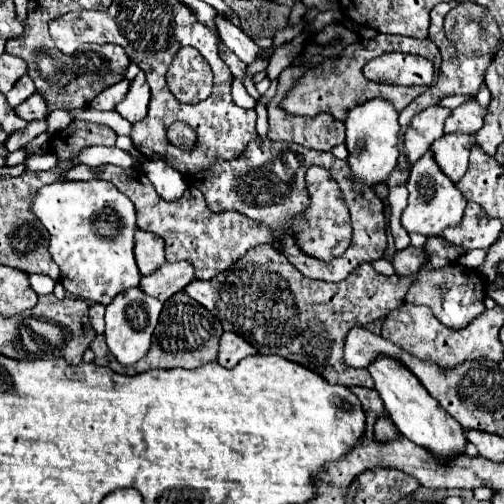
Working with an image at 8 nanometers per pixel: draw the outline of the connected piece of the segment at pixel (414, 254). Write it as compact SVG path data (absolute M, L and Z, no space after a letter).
M407 247L403 251L397 251L391 263L393 263L397 275L413 275L421 269L423 261L425 261L425 251L423 249L415 251L413 247Z

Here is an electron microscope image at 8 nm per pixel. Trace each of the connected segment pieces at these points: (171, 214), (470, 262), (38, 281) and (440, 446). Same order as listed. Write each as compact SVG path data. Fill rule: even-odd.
M103 165L99 179L113 183L135 203L139 229L163 237L167 261L183 261L183 259L189 261L195 267L197 279L213 279L221 271L229 269L231 263L241 259L247 249L261 243L273 243L273 235L263 223L253 221L237 211L213 213L203 201L195 197L181 197L175 199L173 203L161 199L157 191L153 191L149 179L145 179L143 171Z
M474 249L459 257L458 264L467 267L467 269L477 269L484 262L485 257L485 250Z
M39 273L29 275L29 283L31 283L31 287L33 287L39 295L51 293L53 287L55 287L55 281L53 281L51 277L47 277L47 275L39 275Z
M379 355L367 365L367 369L375 381L375 389L381 395L389 417L393 419L395 427L401 431L403 437L411 439L417 445L423 445L429 451L433 451L433 455L441 463L465 451L467 439L463 435L461 425L429 395L429 391L425 391L421 381L405 365L401 365L393 357L385 357L385 355L381 357Z

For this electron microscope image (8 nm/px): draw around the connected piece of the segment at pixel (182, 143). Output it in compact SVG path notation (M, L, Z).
M173 123L167 133L169 133L169 141L179 147L191 147L195 141L195 131L185 123Z

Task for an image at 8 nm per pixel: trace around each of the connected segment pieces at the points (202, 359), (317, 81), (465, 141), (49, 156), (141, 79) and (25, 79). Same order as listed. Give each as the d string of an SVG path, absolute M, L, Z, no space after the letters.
M175 293L171 299L165 301L159 323L153 333L151 349L145 355L145 359L125 367L113 359L113 353L109 351L105 343L105 335L97 335L95 341L91 343L91 349L95 353L95 363L101 367L111 367L115 373L121 375L139 375L149 369L173 369L173 367L183 367L183 369L197 369L201 365L217 361L217 351L219 351L219 337L223 333L223 327L217 317L213 317L201 303L191 299L189 295Z
M377 33L377 37L373 39L361 39L353 45L347 45L345 51L335 57L335 59L325 59L321 63L321 67L309 69L299 81L297 85L289 91L289 95L283 99L281 107L293 115L319 115L319 113L331 113L335 119L345 121L347 113L357 107L359 103L365 103L369 99L387 99L393 103L393 107L397 111L403 111L417 95L421 95L427 87L391 87L391 85L381 85L381 83L373 83L369 79L363 77L361 69L367 63L367 57L377 57L383 51L405 51L405 53L417 53L421 57L427 57L429 61L433 61L435 67L441 65L441 53L437 49L437 45L431 39L409 39L409 37L401 37L401 35L383 35Z
M451 133L451 135L443 135L441 139L437 139L437 143L433 143L433 157L437 161L437 165L441 167L441 171L453 181L457 183L469 165L469 151L471 151L471 137L463 135L463 133Z
M35 153L25 159L27 171L47 171L47 169L55 167L55 163L57 163L57 157L53 153L43 153L43 155Z
M139 71L139 75L131 81L129 93L125 95L125 99L117 105L117 113L121 113L126 120L131 123L138 122L147 115L147 107L151 99L150 88L145 83L145 73Z
M23 75L23 77L15 83L15 87L7 93L7 103L9 103L11 107L17 107L17 105L23 103L25 99L29 99L35 91L37 91L37 89L35 89L33 79L31 79L29 75Z

